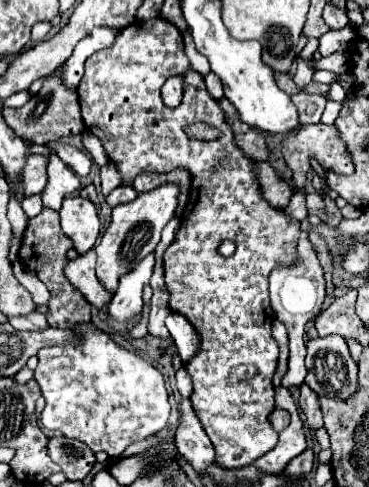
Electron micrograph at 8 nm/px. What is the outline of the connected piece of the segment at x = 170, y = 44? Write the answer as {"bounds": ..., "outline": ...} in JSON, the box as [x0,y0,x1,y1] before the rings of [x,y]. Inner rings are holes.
{"bounds":[77,18,299,470],"outline":[[[151,18],[151,20],[137,20],[133,24],[129,24],[127,28],[123,28],[115,42],[109,46],[109,48],[103,48],[103,50],[97,50],[93,56],[89,56],[89,60],[85,62],[85,74],[83,74],[83,80],[79,84],[79,90],[77,90],[77,96],[79,96],[79,104],[81,104],[81,116],[83,116],[83,122],[85,122],[85,128],[95,134],[103,146],[105,146],[105,152],[107,156],[111,158],[111,162],[117,164],[121,176],[123,176],[123,184],[133,184],[133,178],[143,172],[143,170],[149,170],[149,172],[171,172],[175,168],[189,168],[191,172],[191,196],[189,196],[189,206],[187,206],[187,212],[183,212],[183,224],[181,228],[177,230],[175,234],[175,240],[173,244],[167,248],[165,252],[165,282],[167,282],[167,288],[169,288],[169,306],[173,312],[179,312],[183,314],[193,326],[195,330],[199,332],[201,336],[201,350],[197,352],[195,358],[191,358],[187,364],[185,364],[185,370],[189,372],[189,376],[193,378],[193,394],[191,394],[191,402],[193,402],[193,408],[207,432],[207,436],[211,438],[213,446],[215,446],[215,464],[221,466],[221,468],[231,468],[231,470],[237,470],[237,468],[245,468],[249,464],[253,464],[257,458],[265,456],[271,448],[275,448],[277,444],[277,432],[271,428],[267,416],[271,414],[271,410],[275,408],[273,406],[273,384],[271,384],[271,378],[275,374],[275,368],[277,368],[277,356],[279,356],[279,348],[277,348],[277,342],[273,340],[271,336],[271,324],[275,320],[273,312],[271,312],[271,306],[269,306],[269,292],[267,292],[267,276],[269,272],[279,264],[291,264],[295,260],[295,246],[297,246],[297,238],[299,238],[299,222],[297,220],[291,220],[283,214],[283,210],[275,210],[271,208],[263,198],[261,198],[261,192],[259,192],[259,182],[253,174],[253,168],[251,168],[251,160],[243,156],[243,152],[233,144],[233,132],[229,128],[229,124],[225,122],[225,116],[223,116],[223,110],[219,108],[217,100],[213,100],[209,96],[209,92],[205,90],[205,82],[203,82],[203,76],[199,72],[195,72],[183,52],[183,38],[181,38],[181,32],[177,30],[177,26],[173,26],[169,20],[165,18]],[[171,76],[183,76],[185,84],[183,84],[183,100],[177,108],[167,108],[159,96],[161,92],[161,86],[171,78]],[[195,122],[205,122],[209,126],[215,126],[219,128],[219,138],[217,140],[197,140],[197,138],[191,138],[187,132],[185,132],[185,126],[191,126]],[[221,238],[233,238],[233,242],[237,244],[237,250],[231,258],[223,258],[219,256],[217,252],[217,244]]]}

